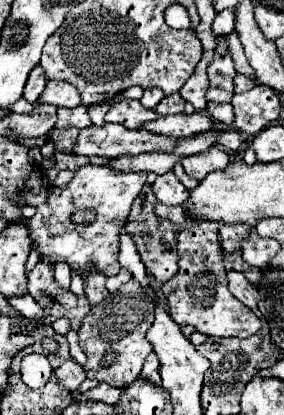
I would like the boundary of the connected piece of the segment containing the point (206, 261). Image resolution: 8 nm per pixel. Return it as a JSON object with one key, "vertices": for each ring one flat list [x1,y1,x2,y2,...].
{"vertices":[[219,221,193,223,177,235,179,271,161,291,167,295,169,315,179,325,193,325,199,333,213,337,251,337,261,329,261,319,227,289,227,271,223,267,223,247,219,243]]}

